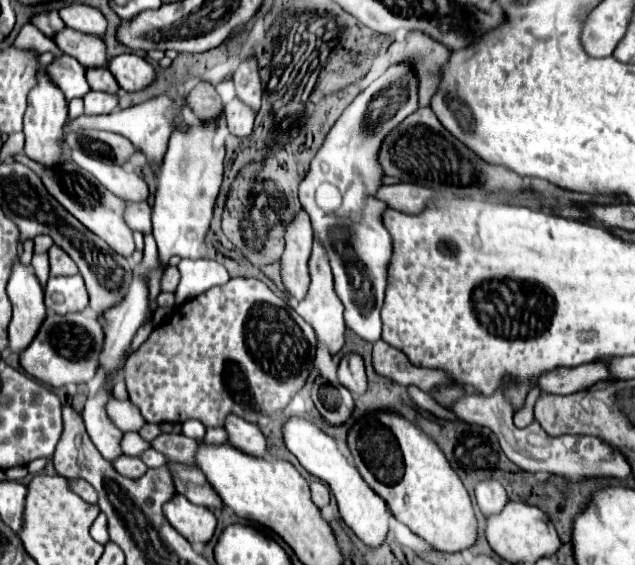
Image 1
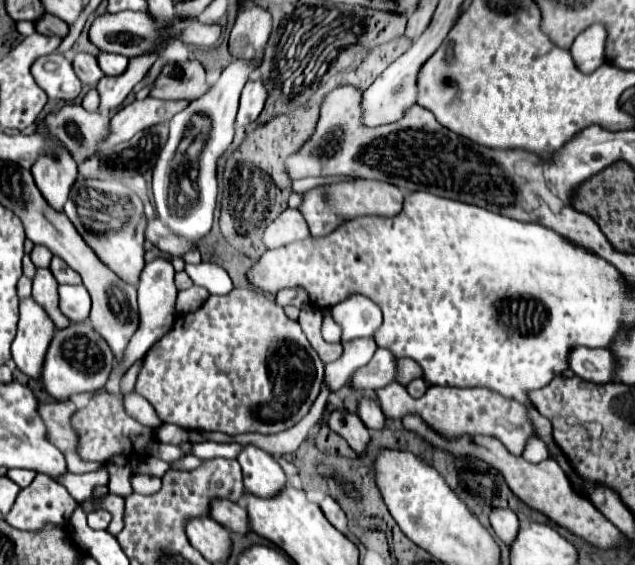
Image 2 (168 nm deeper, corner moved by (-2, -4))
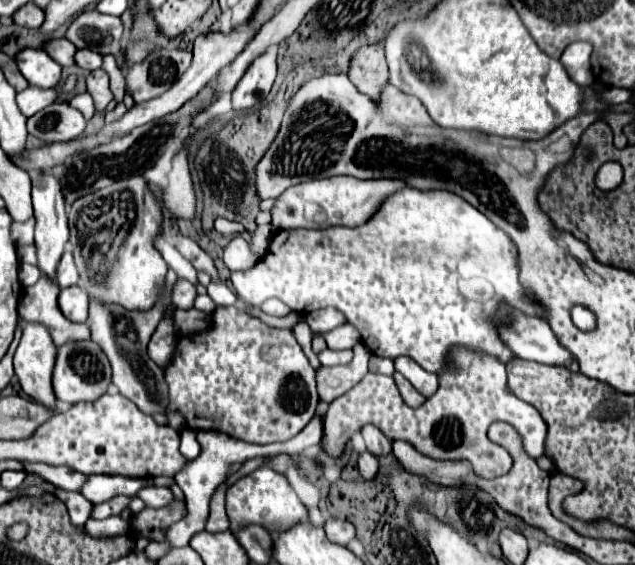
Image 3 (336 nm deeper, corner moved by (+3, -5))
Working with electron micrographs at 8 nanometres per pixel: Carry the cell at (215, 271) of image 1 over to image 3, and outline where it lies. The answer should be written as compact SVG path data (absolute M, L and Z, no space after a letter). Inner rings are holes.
M221 281L221 283L211 283L209 289L207 289L209 297L215 301L217 307L231 307L231 305L237 305L237 297L235 293Z

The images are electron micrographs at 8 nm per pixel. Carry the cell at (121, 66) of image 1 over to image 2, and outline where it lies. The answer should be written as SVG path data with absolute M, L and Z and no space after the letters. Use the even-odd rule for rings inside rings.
M102 52L98 56L98 64L100 68L108 74L108 76L122 76L126 70L128 70L128 60L118 56L118 54L108 54L108 52Z

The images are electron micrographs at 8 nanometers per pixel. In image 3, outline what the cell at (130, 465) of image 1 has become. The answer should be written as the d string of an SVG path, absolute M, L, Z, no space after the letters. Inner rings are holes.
M143 487L139 493L137 493L139 499L145 501L147 507L153 507L153 509L161 509L161 507L167 507L175 495L171 489L167 487Z

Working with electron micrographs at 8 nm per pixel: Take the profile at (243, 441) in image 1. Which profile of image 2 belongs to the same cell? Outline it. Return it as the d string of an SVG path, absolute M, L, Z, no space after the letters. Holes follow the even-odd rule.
M246 444L238 454L238 462L244 472L244 488L258 496L272 496L272 492L286 484L286 474L272 454Z

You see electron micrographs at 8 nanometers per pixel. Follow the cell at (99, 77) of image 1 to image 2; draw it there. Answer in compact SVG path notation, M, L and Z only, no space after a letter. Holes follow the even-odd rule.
M86 52L76 54L74 60L72 60L72 64L74 64L74 70L76 70L78 78L80 78L82 84L86 84L86 86L96 86L96 84L106 76L106 74L102 72L102 68L98 66L98 60L96 60L94 56L86 54Z

